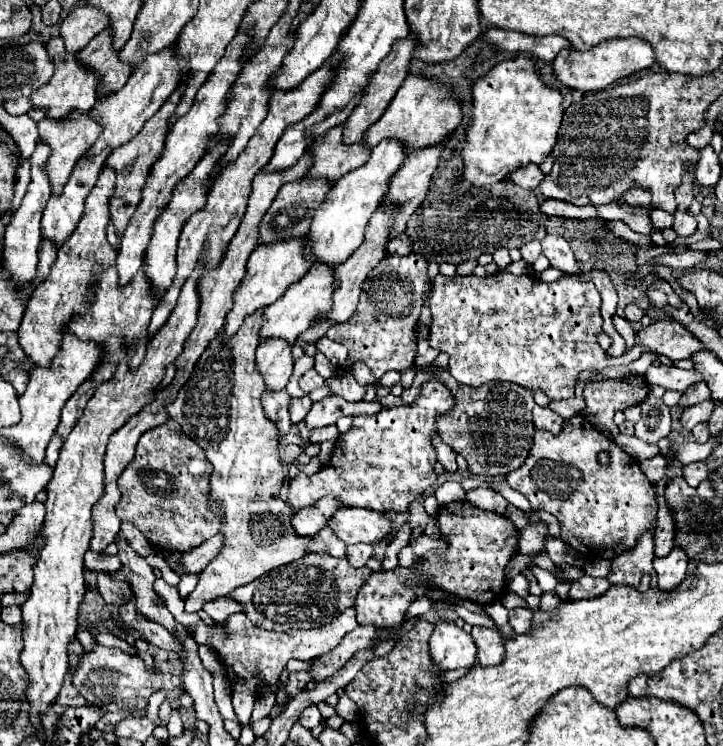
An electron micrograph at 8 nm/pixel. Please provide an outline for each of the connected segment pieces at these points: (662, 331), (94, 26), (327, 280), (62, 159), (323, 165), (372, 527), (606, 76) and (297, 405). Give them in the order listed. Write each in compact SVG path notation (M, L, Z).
M672 318L658 320L648 328L642 328L640 332L636 332L636 338L640 338L642 346L646 346L648 350L664 354L670 360L690 358L694 352L704 348L698 338L694 338L686 328L682 328L682 324Z
M90 6L74 8L66 20L60 24L60 36L68 52L80 52L98 32L106 28L108 16Z
M314 264L306 276L292 284L286 294L276 300L274 304L266 306L262 312L262 326L260 326L260 340L268 338L280 338L288 344L294 344L296 338L310 328L310 320L322 312L330 310L330 296L332 296L332 268L326 268L324 264Z
M72 112L70 116L66 116L66 120L48 120L48 118L40 120L38 132L40 140L46 140L46 144L50 144L50 160L46 160L46 176L50 180L52 196L60 196L76 162L88 152L88 148L102 132L102 128L88 116L88 112Z
M334 126L324 136L314 140L314 144L310 146L310 156L312 156L314 164L310 166L306 178L330 180L332 184L336 184L340 180L340 176L366 164L370 150L364 148L362 142L344 146L342 144L342 126Z
M338 508L330 518L328 528L338 536L346 546L350 544L372 544L390 534L390 518L386 514L368 510L368 508Z
M626 38L626 40L602 40L598 48L592 48L590 52L578 52L578 50L562 50L552 60L552 74L554 78L564 84L566 88L578 90L578 92L600 92L628 76L632 76L638 70L646 70L654 64L654 52L650 44L638 38Z
M310 396L292 398L292 402L290 402L290 420L292 420L294 424L302 422L310 408L312 408L312 400L310 400Z

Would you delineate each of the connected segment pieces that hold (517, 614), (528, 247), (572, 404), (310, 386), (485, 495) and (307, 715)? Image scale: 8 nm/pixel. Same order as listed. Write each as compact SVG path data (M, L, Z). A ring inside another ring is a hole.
M514 608L510 610L510 626L514 628L514 632L522 634L522 632L528 632L530 630L530 620L532 620L532 610L526 610L526 608Z
M528 242L528 244L520 246L520 252L528 264L534 264L534 260L542 254L542 248L540 248L540 242Z
M572 396L572 398L566 398L566 400L552 400L550 402L550 408L556 412L556 414L560 414L560 416L564 416L564 420L568 420L568 418L572 418L572 416L576 416L576 414L584 414L586 410L586 406L584 406L586 402L582 400L582 398L578 398L578 396Z
M312 368L312 370L308 370L302 378L300 378L300 388L306 392L306 394L310 394L312 390L316 390L316 388L320 388L320 386L324 386L326 384L326 380Z
M474 488L466 494L466 500L482 510L492 510L498 514L506 514L506 498L500 496L494 490L486 490L486 488Z
M312 704L312 706L304 708L304 710L302 710L302 714L298 716L298 724L302 724L302 726L304 726L304 728L308 728L308 730L316 728L316 726L320 724L320 720L322 720L322 716L320 716L320 710L318 710L318 706L316 706L316 704Z

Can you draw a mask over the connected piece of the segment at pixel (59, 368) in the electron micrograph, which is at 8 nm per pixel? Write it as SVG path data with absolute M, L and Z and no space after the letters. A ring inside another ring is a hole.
M66 332L62 342L62 352L58 352L58 356L54 358L54 364L50 368L34 368L30 372L28 388L18 398L22 408L22 420L14 426L2 428L2 436L6 436L18 448L18 454L22 456L26 464L32 464L32 466L42 464L46 446L60 422L62 406L74 394L74 390L96 370L96 366L100 364L100 358L102 358L102 350L94 342L74 340L74 336Z

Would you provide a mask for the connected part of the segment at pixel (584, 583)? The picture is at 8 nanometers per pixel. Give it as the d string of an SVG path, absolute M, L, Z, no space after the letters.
M582 576L580 580L572 582L570 588L570 600L582 600L582 598L596 598L600 594L604 594L610 588L610 580L608 578L594 578L594 576Z

